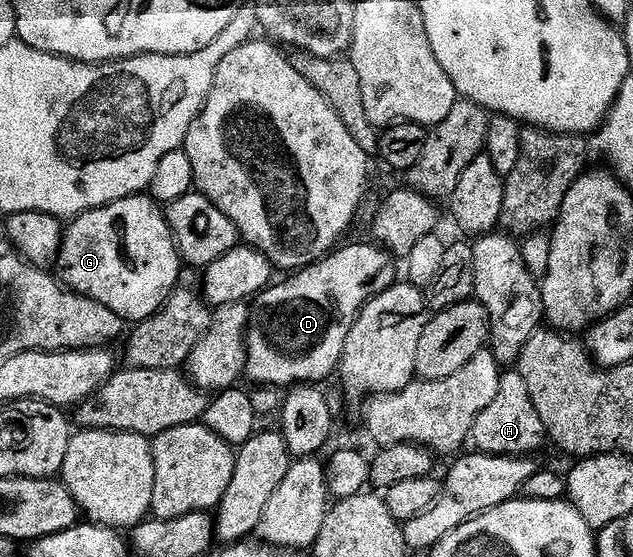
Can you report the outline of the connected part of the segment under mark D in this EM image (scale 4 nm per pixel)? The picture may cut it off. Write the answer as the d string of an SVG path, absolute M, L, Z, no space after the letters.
M377 243L370 244L350 244L339 247L330 253L325 260L319 260L317 264L311 264L309 268L303 268L297 274L290 274L283 284L278 282L271 283L270 287L264 292L259 292L252 304L250 313L250 325L246 328L246 370L245 375L251 376L258 384L267 384L270 388L282 388L281 390L289 390L295 386L318 386L326 380L330 375L339 371L342 355L344 354L344 342L348 342L348 334L352 330L352 326L356 322L359 312L364 305L371 300L373 296L378 296L384 290L388 290L396 282L394 276L395 257L387 252L385 248Z

